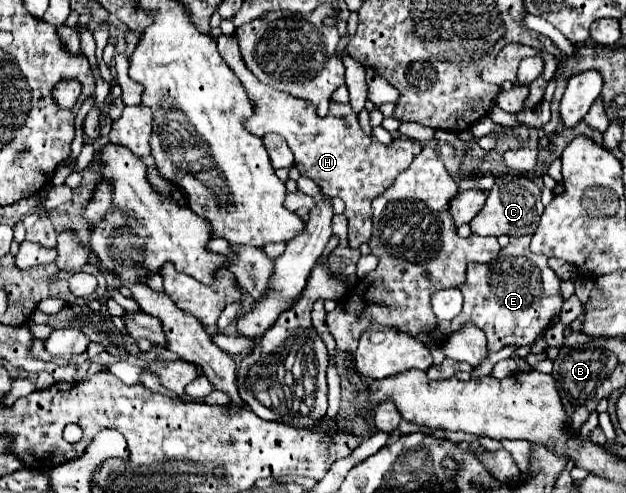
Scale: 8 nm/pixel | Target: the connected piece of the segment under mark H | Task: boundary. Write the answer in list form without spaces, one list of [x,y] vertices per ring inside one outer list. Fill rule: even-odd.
[[[221,34],[217,38],[217,46],[221,58],[231,66],[251,96],[253,114],[245,120],[245,130],[261,138],[267,132],[283,136],[289,142],[301,176],[311,178],[327,196],[339,196],[345,202],[345,216],[349,218],[349,248],[359,248],[363,242],[369,242],[371,200],[389,188],[399,172],[409,168],[413,158],[421,152],[421,144],[409,138],[397,138],[391,146],[383,146],[375,136],[369,136],[361,130],[351,104],[339,104],[331,100],[327,116],[321,118],[311,102],[289,96],[275,88],[267,88],[267,84],[259,82],[257,76],[245,66],[235,34]]]

